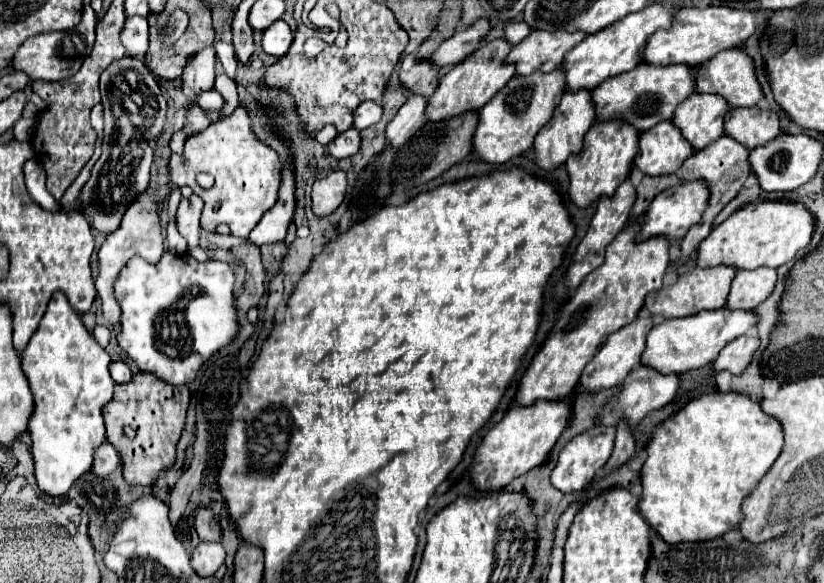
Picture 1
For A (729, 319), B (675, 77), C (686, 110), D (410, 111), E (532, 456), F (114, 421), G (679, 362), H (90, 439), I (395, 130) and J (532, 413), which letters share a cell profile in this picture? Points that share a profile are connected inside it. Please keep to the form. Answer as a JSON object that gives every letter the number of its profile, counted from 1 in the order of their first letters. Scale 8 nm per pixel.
{"A":1,"B":2,"C":3,"D":4,"E":5,"F":6,"G":1,"H":7,"I":4,"J":5}

